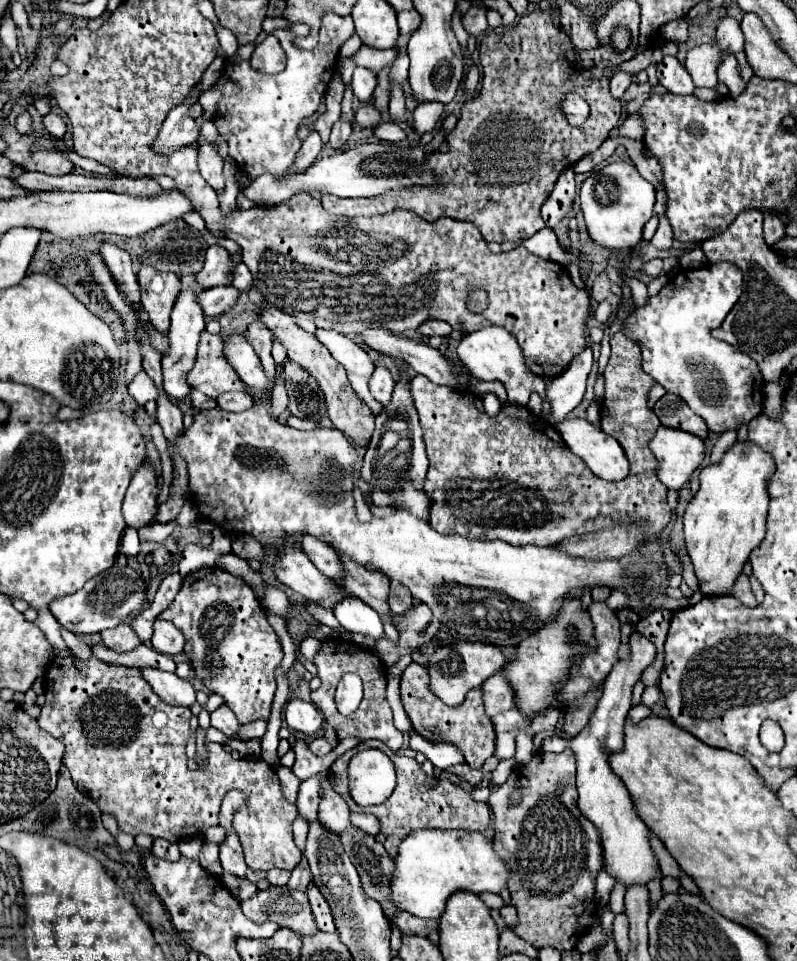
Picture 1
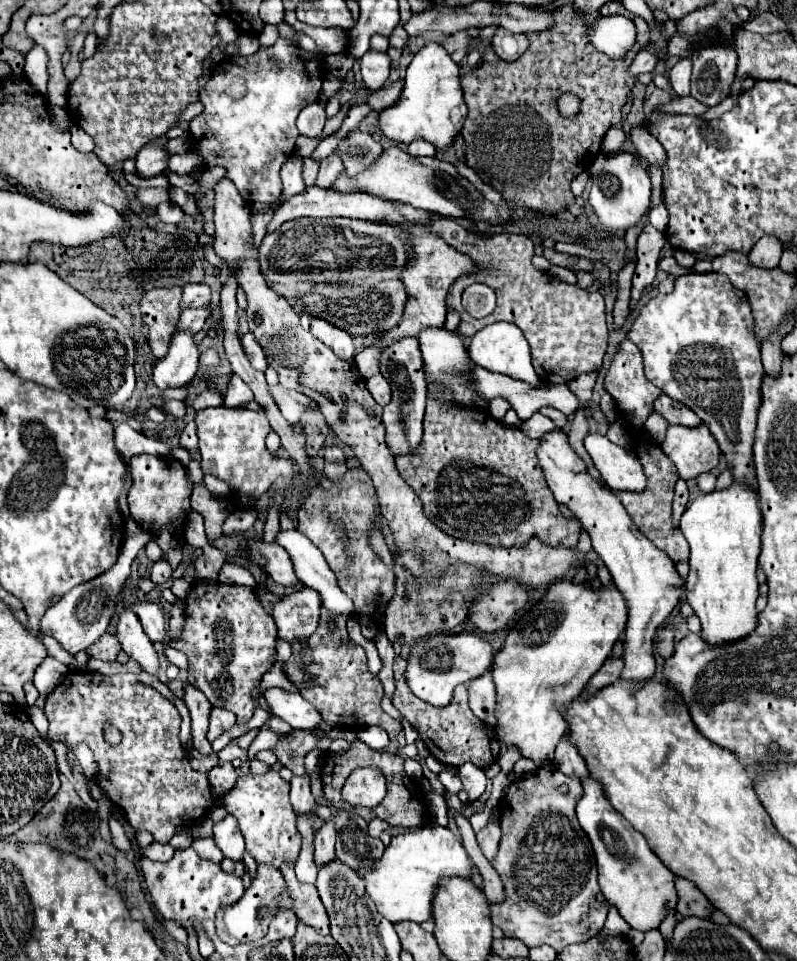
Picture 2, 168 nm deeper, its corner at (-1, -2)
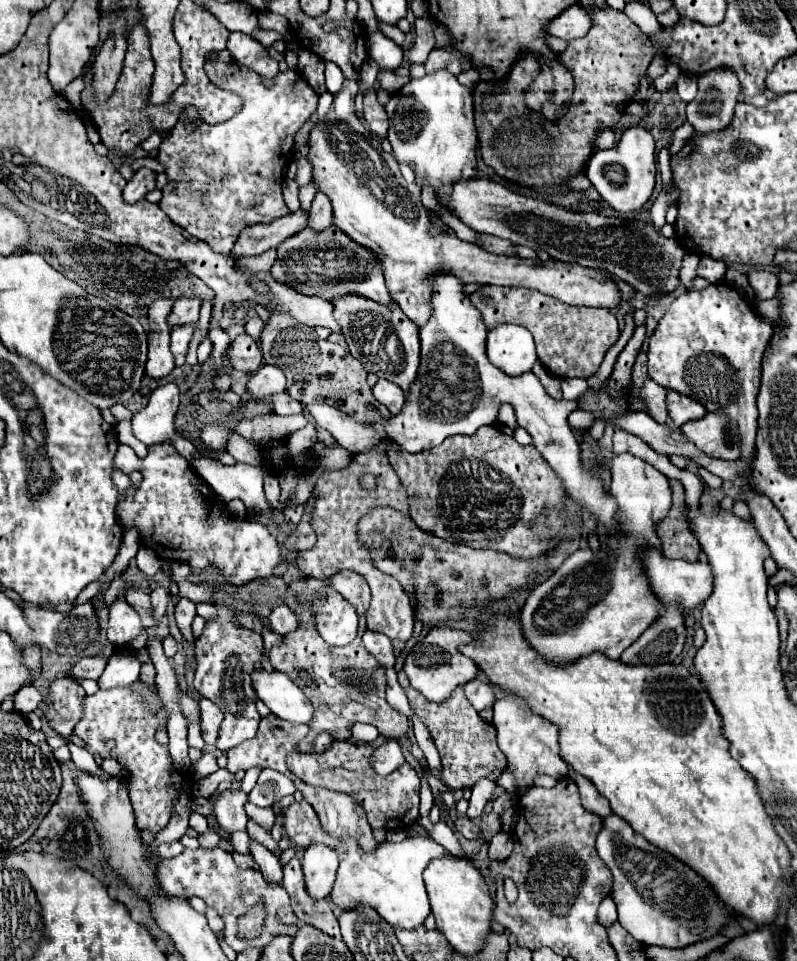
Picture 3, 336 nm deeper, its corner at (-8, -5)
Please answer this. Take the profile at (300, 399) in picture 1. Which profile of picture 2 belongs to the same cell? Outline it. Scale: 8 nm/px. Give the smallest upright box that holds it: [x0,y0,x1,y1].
[299,407,329,459]

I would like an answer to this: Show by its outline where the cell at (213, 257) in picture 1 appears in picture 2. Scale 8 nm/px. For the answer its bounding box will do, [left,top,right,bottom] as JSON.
[181,283,211,307]

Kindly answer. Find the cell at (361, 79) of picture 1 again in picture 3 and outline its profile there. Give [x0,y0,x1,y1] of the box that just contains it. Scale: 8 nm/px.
[368,32,404,70]

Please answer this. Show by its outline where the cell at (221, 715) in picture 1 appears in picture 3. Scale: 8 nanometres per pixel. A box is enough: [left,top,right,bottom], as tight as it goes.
[200,700,222,744]

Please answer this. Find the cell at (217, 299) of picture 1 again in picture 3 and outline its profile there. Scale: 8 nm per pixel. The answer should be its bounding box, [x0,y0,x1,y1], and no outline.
[170,324,194,366]

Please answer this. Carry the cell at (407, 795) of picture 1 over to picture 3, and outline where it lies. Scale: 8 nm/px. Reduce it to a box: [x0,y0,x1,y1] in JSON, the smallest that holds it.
[286,742,420,830]

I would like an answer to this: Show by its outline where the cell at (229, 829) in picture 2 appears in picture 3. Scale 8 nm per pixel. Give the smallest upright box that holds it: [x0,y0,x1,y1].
[214,790,248,832]

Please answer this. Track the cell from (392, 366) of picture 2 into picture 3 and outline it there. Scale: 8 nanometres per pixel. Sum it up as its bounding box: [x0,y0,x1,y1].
[332,294,420,392]

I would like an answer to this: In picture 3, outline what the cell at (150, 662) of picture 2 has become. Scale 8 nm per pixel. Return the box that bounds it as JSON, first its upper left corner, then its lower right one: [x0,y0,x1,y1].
[108,600,142,646]

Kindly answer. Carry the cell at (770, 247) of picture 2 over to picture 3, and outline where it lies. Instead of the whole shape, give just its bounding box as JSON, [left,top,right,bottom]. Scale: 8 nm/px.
[748,272,780,300]

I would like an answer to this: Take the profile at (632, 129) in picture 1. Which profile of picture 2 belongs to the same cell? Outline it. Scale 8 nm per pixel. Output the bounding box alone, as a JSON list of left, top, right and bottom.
[601,127,625,153]

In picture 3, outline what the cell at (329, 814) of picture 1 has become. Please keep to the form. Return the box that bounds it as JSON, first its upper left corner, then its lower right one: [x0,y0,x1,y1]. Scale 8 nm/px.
[302,844,338,900]

